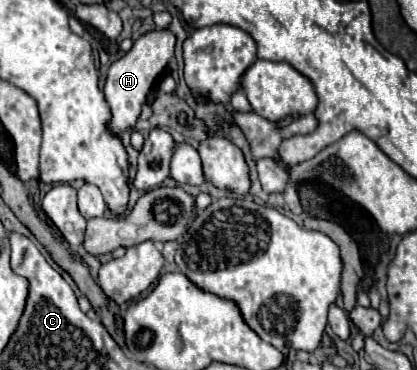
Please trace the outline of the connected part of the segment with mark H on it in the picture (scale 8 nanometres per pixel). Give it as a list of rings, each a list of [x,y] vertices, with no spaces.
[[[168,28],[150,30],[134,42],[134,46],[128,54],[124,54],[120,60],[116,60],[110,66],[108,76],[106,76],[106,84],[104,84],[104,98],[112,110],[112,120],[110,120],[108,128],[114,134],[122,134],[124,130],[128,130],[136,124],[154,80],[168,66],[168,62],[174,56],[174,46],[176,46],[176,38]]]

